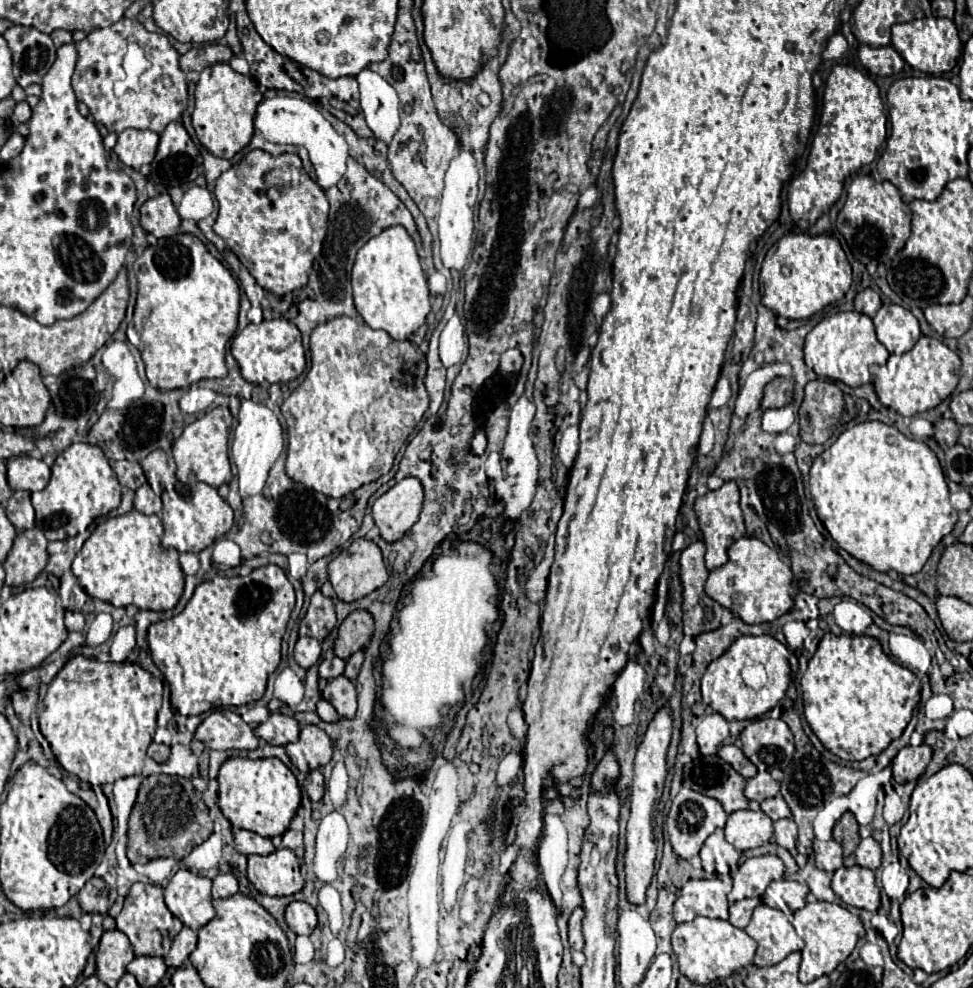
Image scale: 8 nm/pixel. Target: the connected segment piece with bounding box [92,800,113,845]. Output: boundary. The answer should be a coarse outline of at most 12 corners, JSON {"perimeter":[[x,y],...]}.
{"perimeter":[[96,800],[94,812],[104,842],[113,836],[113,817],[106,800]]}

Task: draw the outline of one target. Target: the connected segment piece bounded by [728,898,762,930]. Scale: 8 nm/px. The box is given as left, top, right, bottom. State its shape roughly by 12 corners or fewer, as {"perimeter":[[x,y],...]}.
{"perimeter":[[748,898],[730,906],[732,926],[744,930],[760,898]]}

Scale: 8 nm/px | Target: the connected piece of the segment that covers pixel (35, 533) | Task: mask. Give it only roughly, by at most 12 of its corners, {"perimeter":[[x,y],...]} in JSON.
{"perimeter":[[38,528],[16,536],[4,560],[6,586],[32,582],[46,566]]}

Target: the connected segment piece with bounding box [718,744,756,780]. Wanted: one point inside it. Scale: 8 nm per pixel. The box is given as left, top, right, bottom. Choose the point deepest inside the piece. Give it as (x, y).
(732, 754)

